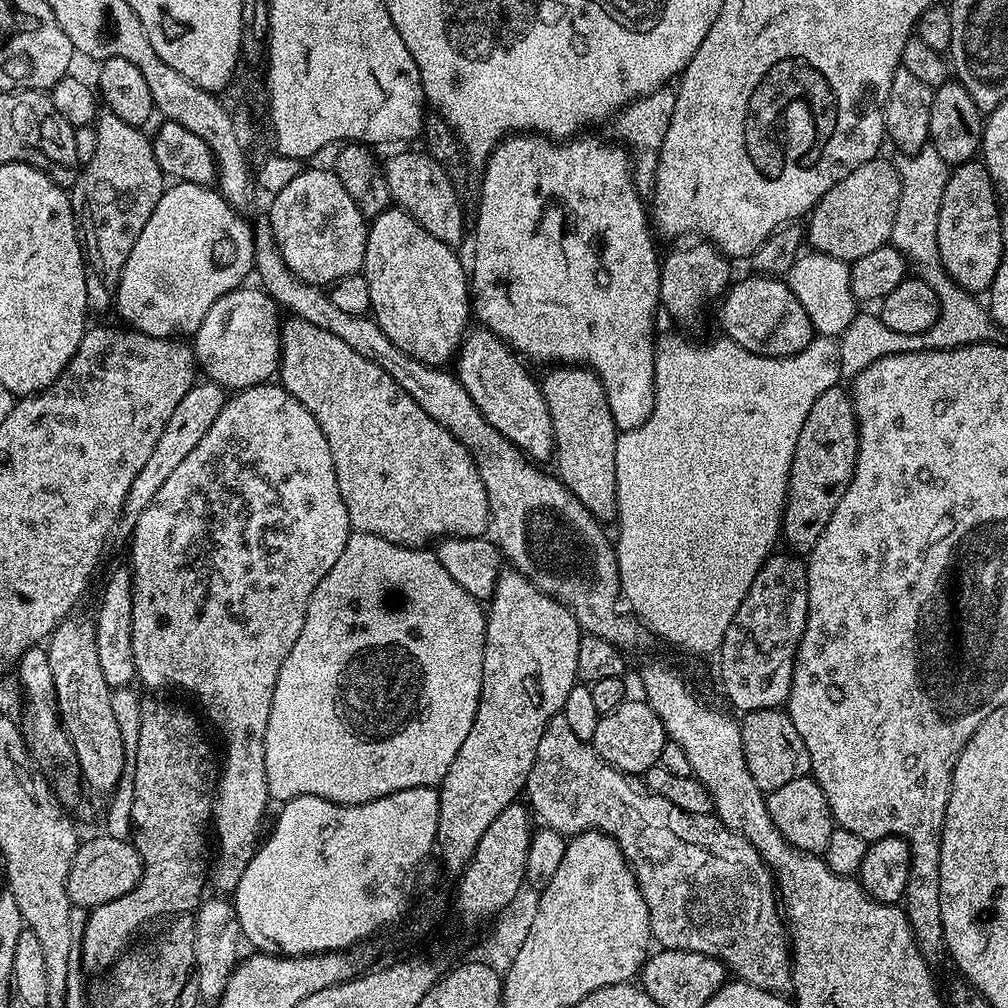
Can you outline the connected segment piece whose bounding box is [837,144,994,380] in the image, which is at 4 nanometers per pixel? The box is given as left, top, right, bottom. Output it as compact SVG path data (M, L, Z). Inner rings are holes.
M927 144L912 155L899 155L893 163L901 179L898 210L890 236L891 245L914 265L917 277L925 282L939 302L939 316L934 325L924 333L906 334L886 326L877 313L857 313L838 338L839 370L843 379L855 379L866 366L880 357L902 353L944 351L966 344L985 341L994 324L989 309L977 301L975 295L960 288L941 266L938 254L938 210L942 191L948 181L950 166L940 158L936 148Z

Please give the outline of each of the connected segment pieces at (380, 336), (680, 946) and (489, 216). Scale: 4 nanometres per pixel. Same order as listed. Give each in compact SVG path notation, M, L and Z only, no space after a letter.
M260 218L260 221L255 221L253 246L254 276L260 279L259 287L267 292L270 299L276 301L283 311L285 308L295 319L310 322L318 326L318 330L330 330L330 334L334 334L334 338L342 338L342 342L346 342L350 350L362 354L362 358L370 358L374 366L382 366L382 370L386 370L386 374L390 374L390 378L394 378L394 382L398 382L398 386L402 386L402 390L406 390L406 394L410 394L410 398L414 398L414 402L418 402L418 406L422 406L422 410L426 410L426 414L430 414L434 422L438 422L462 447L471 451L478 474L486 486L490 528L493 533L496 531L494 540L503 559L507 563L509 560L512 563L509 565L515 571L521 572L538 590L542 590L547 596L553 596L558 603L565 604L587 635L606 638L606 642L621 650L646 647L648 635L650 636L649 629L641 624L635 615L619 616L616 613L616 603L621 603L622 593L613 541L610 536L608 541L607 534L600 529L603 528L601 521L592 517L590 510L586 510L586 506L578 502L576 495L555 475L547 476L540 469L543 467L530 462L528 456L503 437L477 410L470 394L466 392L455 374L440 366L423 364L421 360L416 360L410 354L398 350L398 346L394 346L394 342L386 338L382 326L378 326L378 322L371 315L359 316L338 310L338 306L330 302L321 285L311 284L295 276L282 262L282 256L274 242L272 227L268 225L267 219Z
M562 714L555 716L542 730L542 742L538 742L538 754L534 758L534 766L530 770L530 778L526 785L527 796L529 800L527 800L527 803L530 805L531 811L539 819L541 816L545 820L543 823L547 827L552 828L556 832L563 833L565 837L571 838L578 832L595 830L604 833L605 836L611 836L615 840L616 845L622 850L624 857L628 859L628 865L632 867L632 872L636 876L638 886L642 890L642 898L646 902L646 910L650 914L652 938L661 949L673 948L674 950L690 950L698 954L706 954L710 958L721 960L724 963L725 969L731 975L732 972L736 975L733 977L737 981L749 984L750 986L758 986L767 992L777 994L792 992L792 954L790 951L790 941L772 870L768 867L768 863L760 857L758 850L746 838L732 833L715 815L699 816L698 814L690 814L689 812L678 810L670 802L666 802L666 798L655 796L644 784L643 779L639 775L619 772L617 768L612 768L596 753L591 743L580 740L572 733L569 724L566 722L566 718Z
M512 134L500 141L488 156L486 167L483 169L484 181L480 184L480 209L476 212L476 253L472 256L472 264L470 260L470 304L474 309L476 316L483 327L488 328L495 334L498 339L503 340L512 351L519 354L525 361L537 360L543 366L583 366L593 369L600 380L604 383L604 389L608 392L608 401L610 402L610 410L614 414L614 422L620 432L629 432L638 426L642 426L650 418L650 414L654 410L655 398L655 343L654 333L652 334L652 311L658 308L660 304L660 265L661 257L656 257L656 244L653 229L650 227L650 216L646 211L645 201L636 191L635 182L633 180L633 161L630 159L630 152L627 147L621 146L619 143L607 144L604 140L599 140L596 136L588 136L589 134L580 134L575 138L569 138L563 142L553 142L547 136L539 134Z

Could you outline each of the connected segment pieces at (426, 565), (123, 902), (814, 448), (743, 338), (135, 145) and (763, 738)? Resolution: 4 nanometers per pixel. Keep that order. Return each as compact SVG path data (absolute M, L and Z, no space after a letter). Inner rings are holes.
M353 531L342 550L342 558L338 558L338 562L334 562L334 566L326 574L326 578L322 578L322 582L316 587L314 594L308 600L306 622L302 626L302 634L298 634L298 642L294 642L294 650L290 650L290 654L286 654L286 662L282 662L282 666L278 670L278 682L274 686L274 702L270 706L270 722L266 722L266 742L264 743L264 762L266 764L266 782L268 783L269 797L273 801L287 802L299 796L317 796L335 804L365 804L371 800L382 798L386 794L394 794L398 790L436 788L440 781L443 780L446 770L450 770L450 762L454 762L454 754L458 754L458 749L461 748L462 742L466 742L466 734L470 734L470 726L474 726L475 710L470 710L470 708L466 708L462 704L478 704L480 694L462 690L460 680L482 680L482 658L472 656L472 654L484 653L485 623L486 612L481 601L475 600L470 594L466 594L466 590L462 590L462 586L458 586L458 582L454 582L454 578L450 578L450 574L446 574L442 562L438 562L438 558L431 551L425 550L423 547L407 548L404 544L386 542L386 538L378 538L374 534Z
M145 699L140 706L140 714L142 718L141 729L138 730L138 746L134 753L134 759L136 759L136 769L130 772L132 781L134 782L134 802L132 803L132 822L130 825L131 831L136 831L133 836L130 836L131 843L136 845L138 854L142 858L144 863L144 869L140 875L140 880L136 884L136 888L130 894L126 894L122 898L114 898L114 902L106 902L102 906L91 909L87 913L88 921L84 924L84 933L79 933L78 936L78 960L85 964L88 968L96 968L99 964L103 966L111 966L128 951L130 945L133 943L132 935L135 934L139 928L147 926L151 920L160 920L163 916L167 918L175 918L181 914L191 913L200 907L202 903L202 897L205 895L204 884L206 888L206 877L210 872L210 860L204 857L204 851L209 851L210 844L204 841L204 835L209 835L210 821L212 818L212 802L214 799L213 793L210 791L210 780L208 784L208 744L204 741L204 736L200 733L200 724L187 712L184 708L179 708L176 704L167 704L164 700L148 700Z
M840 386L826 390L814 406L802 425L802 432L798 434L798 444L794 449L793 464L788 475L788 497L784 503L784 517L780 520L780 530L783 543L788 543L793 553L807 554L822 538L822 530L826 530L826 522L830 522L830 514L834 514L834 506L846 494L846 490L852 481L852 475L856 472L856 455L858 454L858 442L860 434L856 427L856 410L851 395L844 392Z
M751 275L745 280L737 279L719 301L720 332L756 355L790 356L806 350L813 340L814 329L801 302L783 279Z
M104 110L99 113L94 127L98 150L94 150L94 158L79 169L70 195L86 257L88 307L96 313L113 307L120 272L166 189L166 177L154 158L151 139L144 137L137 125L122 122L118 114Z
M780 710L753 712L745 720L748 721L740 724L742 750L746 754L746 766L763 793L778 790L778 786L786 786L786 782L794 782L799 776L811 773L806 744L798 730L794 730L794 722L787 714Z

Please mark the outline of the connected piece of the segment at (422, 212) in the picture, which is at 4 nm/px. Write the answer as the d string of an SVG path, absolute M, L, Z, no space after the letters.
M427 151L400 152L382 164L386 186L389 188L391 203L409 212L422 226L430 230L438 242L460 246L464 240L464 210L460 206L460 196L448 177L448 168L429 155Z

